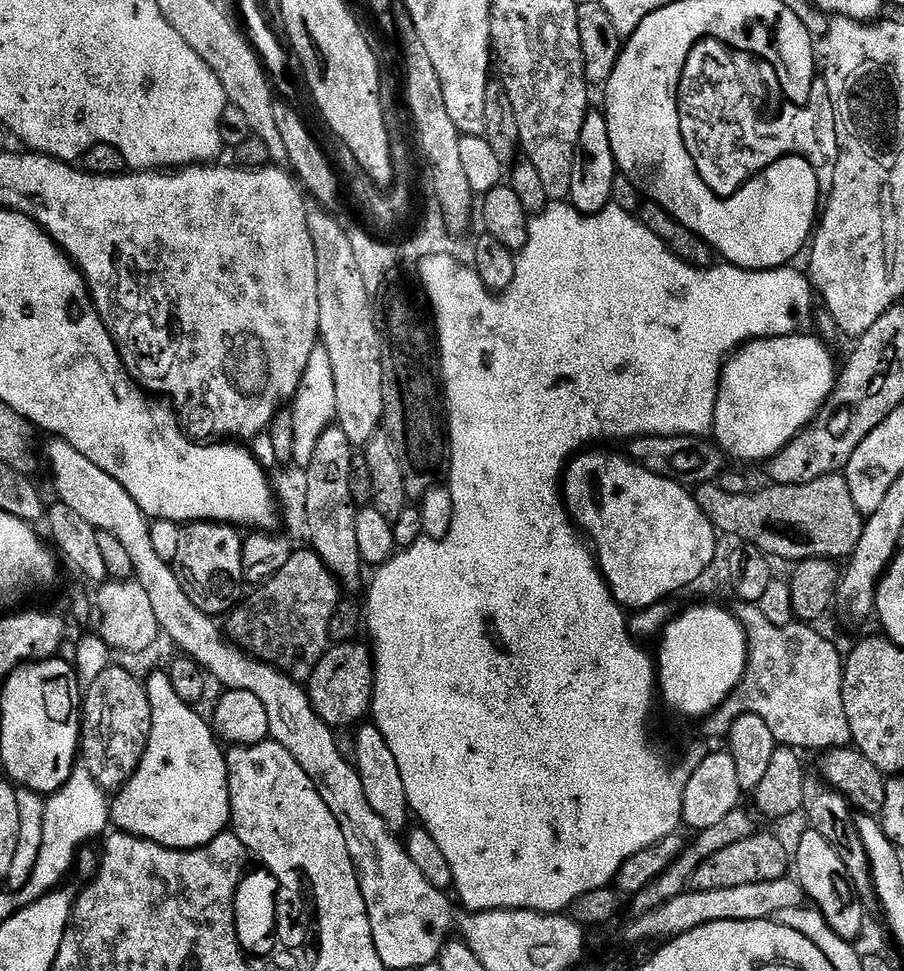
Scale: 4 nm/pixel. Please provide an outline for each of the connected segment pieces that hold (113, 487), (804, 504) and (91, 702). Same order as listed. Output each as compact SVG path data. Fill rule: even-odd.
M55 438L47 441L49 444L44 448L44 456L48 459L48 468L52 471L52 488L56 491L55 499L61 504L70 506L70 510L75 510L81 518L86 518L90 526L97 532L114 534L118 542L122 542L122 547L126 550L126 555L130 557L132 576L136 581L145 586L152 584L176 584L176 574L172 570L172 565L167 560L163 560L158 554L154 554L153 543L149 540L149 517L126 494L126 490L106 470L98 470L90 458L85 458L74 450L65 440Z
M843 475L819 476L813 480L804 480L800 484L769 483L769 488L760 488L757 492L748 490L728 491L719 483L700 484L694 488L694 495L702 514L725 537L737 536L749 540L758 546L769 557L788 556L799 548L809 548L809 553L826 558L847 557L855 547L855 542L863 528L865 517L854 506L854 498L850 498L850 486Z
M115 666L104 668L102 674L87 681L85 688L84 709L78 712L78 756L97 786L112 794L123 788L140 764L152 729L152 701L145 685L140 685L126 669Z

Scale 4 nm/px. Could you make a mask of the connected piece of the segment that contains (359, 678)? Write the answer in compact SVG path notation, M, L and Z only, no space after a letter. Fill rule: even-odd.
M336 642L320 656L306 679L306 691L310 706L330 726L344 724L351 716L360 716L369 711L372 694L373 673L370 671L370 648L367 643Z

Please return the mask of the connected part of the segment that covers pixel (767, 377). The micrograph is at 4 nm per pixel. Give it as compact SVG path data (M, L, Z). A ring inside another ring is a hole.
M793 334L791 336L765 336L763 340L749 340L748 343L740 345L739 348L736 349L735 352L731 353L729 355L728 359L724 361L724 367L720 370L720 384L716 388L716 404L714 406L714 418L712 419L712 432L714 433L714 437L716 436L715 443L718 445L720 443L720 448L722 451L725 452L726 455L729 456L732 460L764 460L767 461L769 458L776 455L777 452L780 451L780 449L785 448L786 445L791 442L791 440L798 435L800 431L803 430L806 425L809 424L811 420L814 419L817 412L819 412L820 408L824 403L828 401L828 396L830 393L832 393L832 387L836 384L836 378L838 375L838 364L835 364L834 361L832 361L832 352L830 349L827 348L825 341L821 339L819 335L813 334L813 336L804 336L805 334Z

